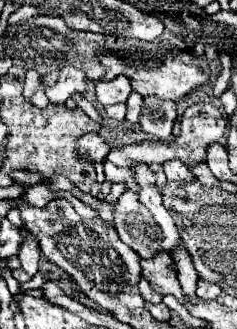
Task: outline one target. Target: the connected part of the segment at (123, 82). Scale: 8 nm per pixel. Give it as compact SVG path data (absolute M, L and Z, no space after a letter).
M118 76L110 82L96 82L96 98L102 106L126 102L130 90L130 80L126 76Z

